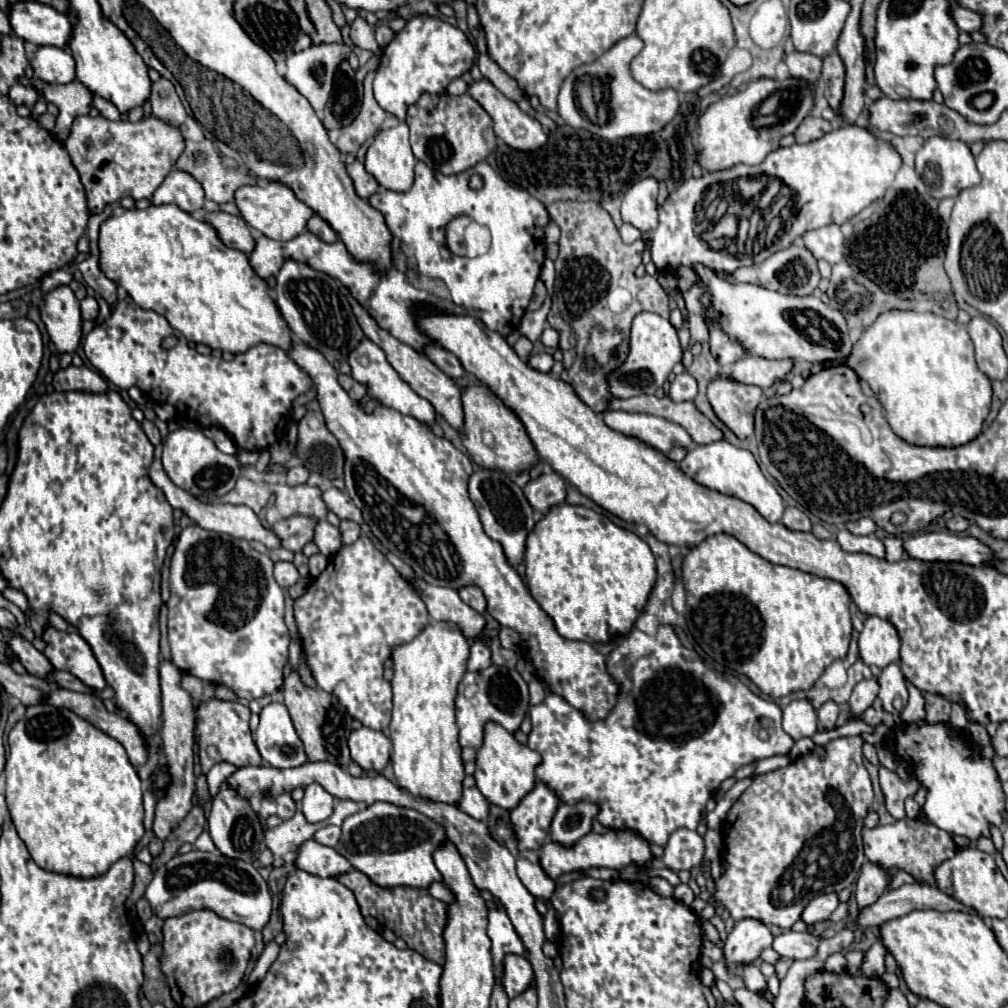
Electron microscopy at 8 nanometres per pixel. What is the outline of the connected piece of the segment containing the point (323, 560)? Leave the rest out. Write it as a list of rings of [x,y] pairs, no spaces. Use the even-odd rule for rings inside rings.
[[[321,553],[311,555],[311,557],[309,557],[309,573],[311,573],[311,577],[317,577],[317,575],[325,569],[327,563],[329,563],[329,557],[325,557],[325,555],[321,555]]]

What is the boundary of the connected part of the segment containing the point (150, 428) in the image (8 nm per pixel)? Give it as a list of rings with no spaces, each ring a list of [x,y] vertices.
[[[145,419],[145,421],[141,423],[141,425],[143,425],[143,429],[145,429],[145,433],[147,433],[149,441],[151,441],[151,443],[153,443],[155,447],[157,447],[157,451],[159,451],[159,447],[161,447],[161,437],[159,437],[159,429],[157,429],[157,427],[155,427],[155,425],[151,423],[151,421],[147,421],[147,419]]]

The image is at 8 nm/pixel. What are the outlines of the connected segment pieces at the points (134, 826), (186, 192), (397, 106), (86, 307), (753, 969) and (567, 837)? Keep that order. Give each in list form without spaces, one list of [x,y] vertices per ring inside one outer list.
[[[35,705],[27,709],[27,715],[9,733],[5,777],[5,799],[13,825],[33,861],[45,871],[81,879],[99,877],[117,859],[129,855],[145,835],[141,781],[123,745],[75,713],[69,713],[69,709],[53,705]]]
[[[173,169],[165,177],[161,187],[155,191],[153,203],[155,205],[173,203],[179,209],[185,209],[185,213],[195,213],[197,209],[203,207],[205,197],[201,185],[197,185],[197,181],[189,177],[189,173],[177,173],[177,169]]]
[[[417,15],[407,21],[407,25],[383,49],[381,65],[373,81],[375,101],[381,109],[403,121],[409,105],[413,105],[423,93],[443,95],[453,79],[465,75],[471,69],[473,61],[475,47],[459,27],[429,15]]]
[[[85,297],[81,301],[81,315],[83,319],[89,319],[89,321],[93,321],[99,315],[99,303],[95,297]]]
[[[745,965],[743,967],[743,981],[747,985],[749,991],[761,993],[767,987],[767,979],[763,977],[763,973],[757,969],[757,965]]]
[[[561,803],[553,823],[551,823],[551,839],[555,843],[573,845],[573,841],[591,833],[591,821],[597,815],[597,805],[593,803],[577,803],[565,805]]]

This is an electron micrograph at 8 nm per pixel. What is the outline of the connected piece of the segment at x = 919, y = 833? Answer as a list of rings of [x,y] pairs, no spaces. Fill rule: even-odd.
[[[903,817],[895,825],[877,825],[873,829],[863,827],[863,849],[865,849],[865,857],[869,861],[881,865],[883,869],[887,869],[887,871],[903,869],[903,871],[911,873],[917,881],[925,881],[925,883],[933,885],[935,867],[941,861],[953,857],[955,843],[947,831],[943,831],[935,825],[925,825],[917,819]]]

